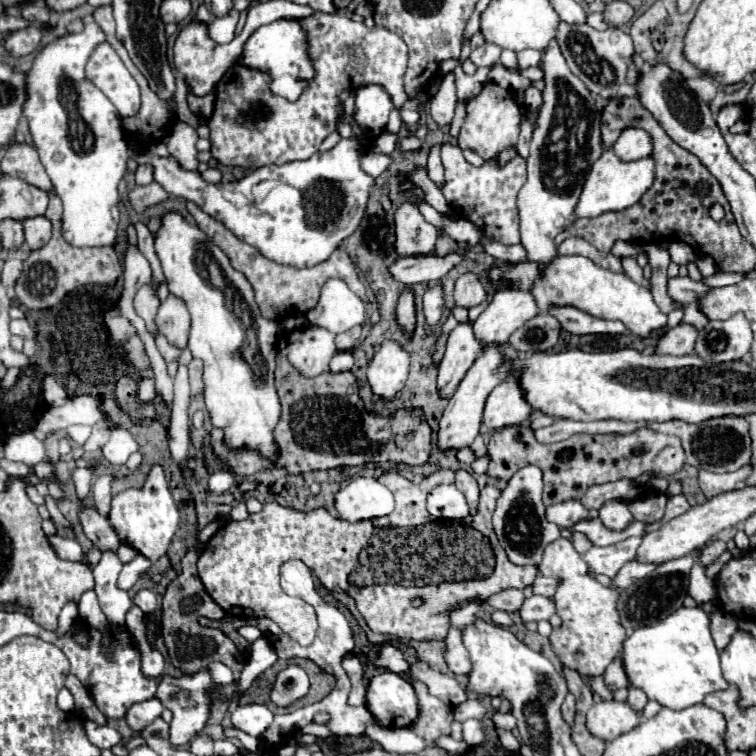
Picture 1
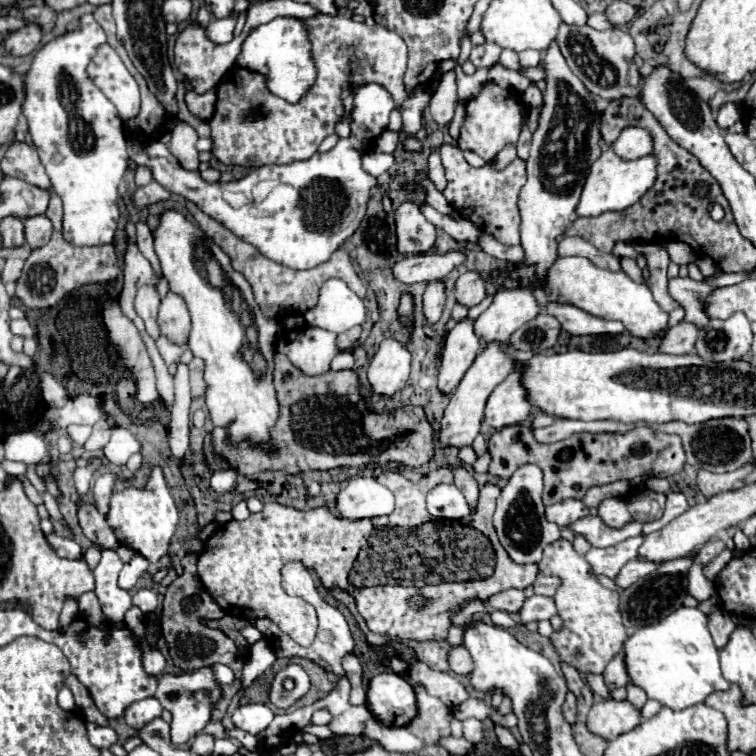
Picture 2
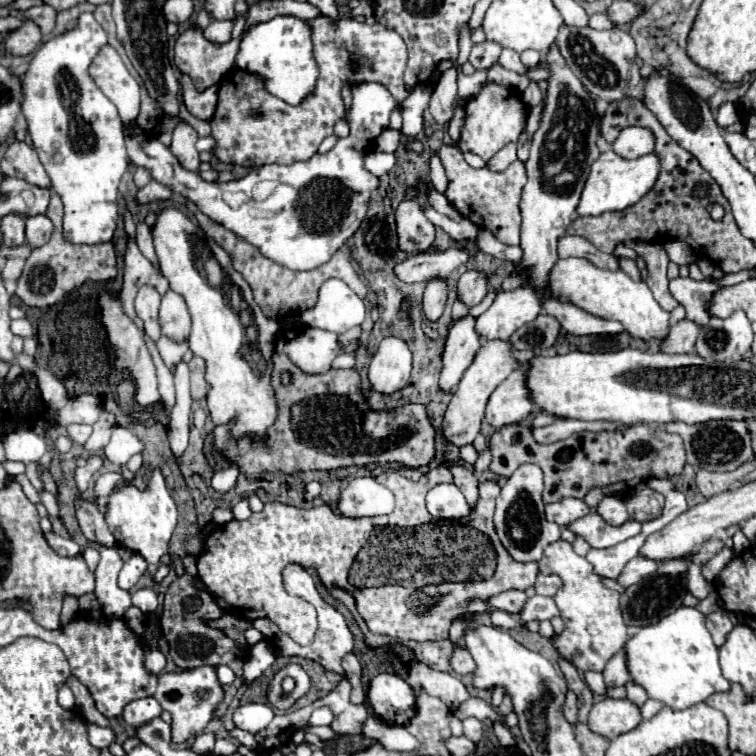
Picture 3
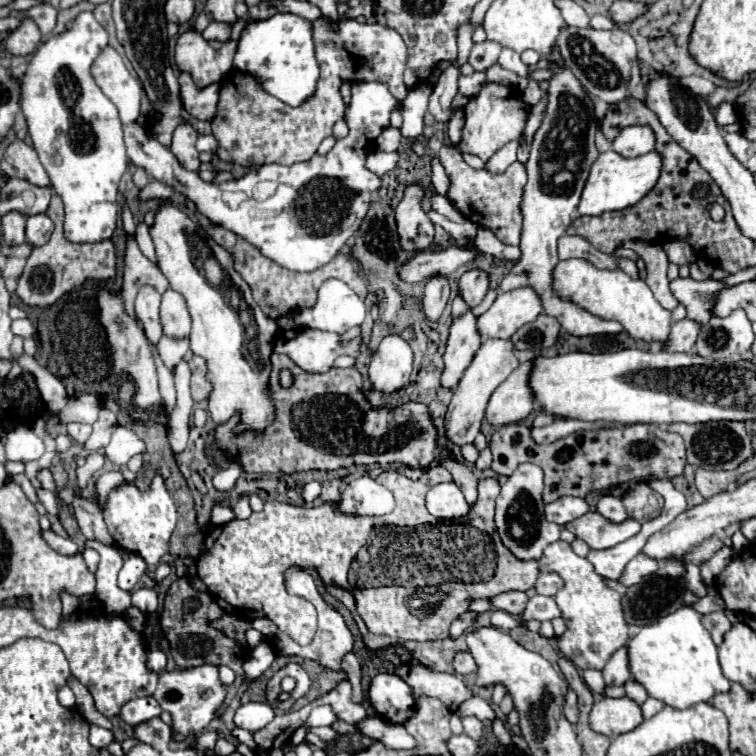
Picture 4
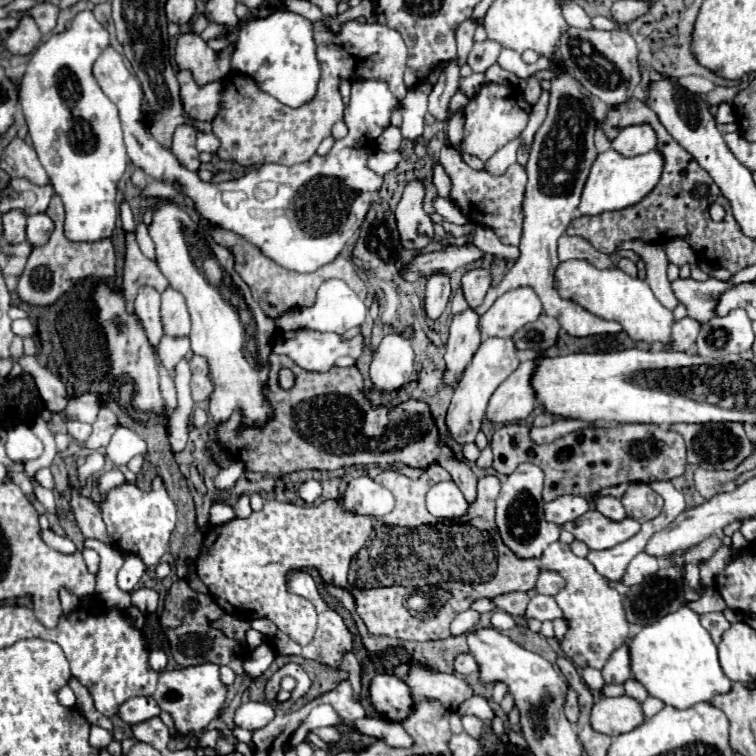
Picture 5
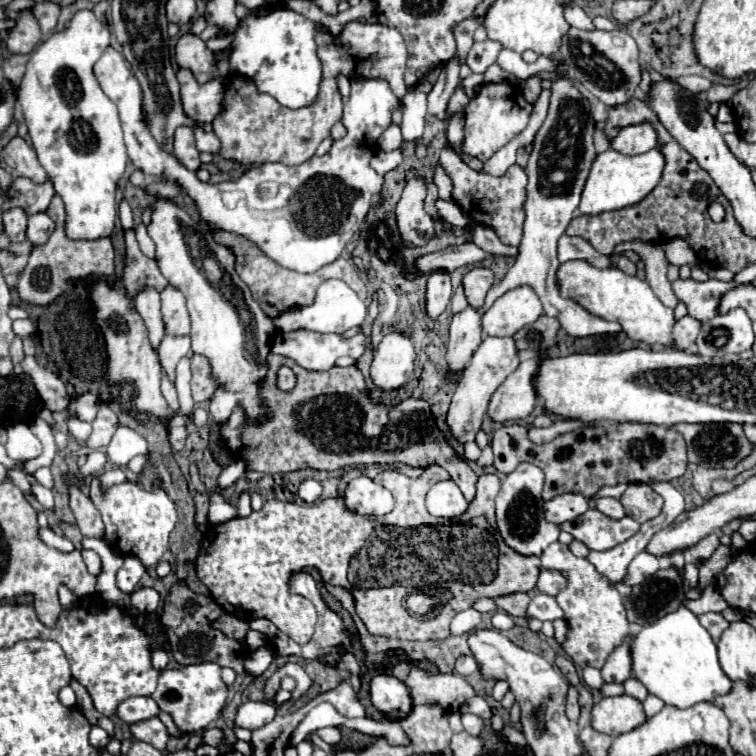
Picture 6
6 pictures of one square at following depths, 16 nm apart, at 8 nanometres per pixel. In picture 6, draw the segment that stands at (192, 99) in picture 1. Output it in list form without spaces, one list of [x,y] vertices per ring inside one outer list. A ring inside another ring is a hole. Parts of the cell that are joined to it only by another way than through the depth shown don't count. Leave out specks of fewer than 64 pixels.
[[[178,70],[184,112],[198,122],[212,122],[224,102],[224,78],[198,84],[190,70]]]

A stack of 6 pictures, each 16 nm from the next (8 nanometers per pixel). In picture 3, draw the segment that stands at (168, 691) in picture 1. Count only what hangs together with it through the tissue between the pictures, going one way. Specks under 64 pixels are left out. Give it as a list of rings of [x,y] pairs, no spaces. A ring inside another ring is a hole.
[[[202,666],[196,670],[178,672],[178,674],[160,674],[158,690],[154,698],[160,702],[164,710],[172,714],[172,742],[182,744],[182,742],[192,740],[206,728],[206,724],[212,720],[214,708],[224,698],[224,692],[216,678],[214,666]]]

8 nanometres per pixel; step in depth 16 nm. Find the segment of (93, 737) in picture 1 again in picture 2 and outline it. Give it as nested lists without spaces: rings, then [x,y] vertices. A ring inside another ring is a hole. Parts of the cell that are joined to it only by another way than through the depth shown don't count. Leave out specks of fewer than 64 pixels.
[[[86,722],[86,732],[88,732],[88,740],[96,746],[96,748],[110,748],[112,744],[116,744],[120,740],[120,736],[116,734],[114,728],[110,726],[98,726],[94,722]]]

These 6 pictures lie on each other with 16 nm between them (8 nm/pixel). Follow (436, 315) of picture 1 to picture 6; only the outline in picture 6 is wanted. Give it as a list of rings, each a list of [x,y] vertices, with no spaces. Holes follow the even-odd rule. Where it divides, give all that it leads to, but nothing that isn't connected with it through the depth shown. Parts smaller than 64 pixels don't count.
[[[434,272],[428,276],[428,286],[426,286],[426,312],[430,318],[438,318],[452,296],[452,286],[450,286],[450,276],[444,272]]]

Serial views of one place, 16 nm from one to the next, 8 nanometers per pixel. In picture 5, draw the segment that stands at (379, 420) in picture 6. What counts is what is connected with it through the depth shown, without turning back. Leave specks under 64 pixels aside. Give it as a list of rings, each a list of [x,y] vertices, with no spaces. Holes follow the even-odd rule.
[[[275,353],[270,354],[269,362],[272,364],[272,368],[270,368],[270,376],[266,383],[266,396],[272,402],[274,420],[268,426],[264,426],[262,430],[254,430],[254,428],[236,430],[236,426],[240,426],[240,422],[242,422],[242,416],[240,416],[240,412],[234,412],[234,416],[228,422],[220,424],[216,430],[218,444],[228,454],[232,454],[236,460],[240,460],[244,464],[246,472],[290,474],[296,470],[312,470],[312,468],[314,470],[338,470],[338,468],[356,466],[356,464],[386,466],[386,464],[396,464],[396,462],[402,462],[412,468],[428,468],[432,462],[438,462],[452,474],[452,480],[462,490],[466,502],[472,504],[476,500],[478,478],[474,476],[474,472],[470,470],[468,464],[456,460],[452,450],[438,442],[438,430],[430,416],[428,404],[418,402],[418,400],[408,400],[396,408],[372,406],[370,400],[364,396],[364,380],[356,366],[330,368],[328,372],[306,372],[300,366],[296,366],[288,356]],[[281,368],[290,368],[296,376],[296,382],[290,390],[284,390],[278,385],[278,372]]]

